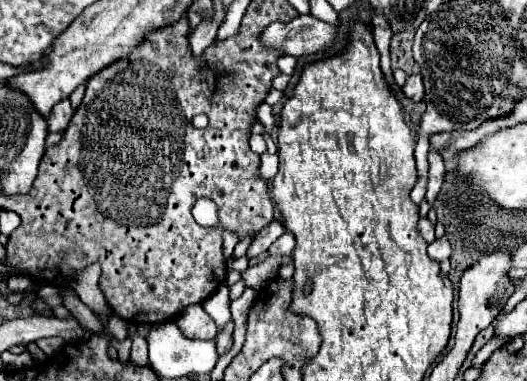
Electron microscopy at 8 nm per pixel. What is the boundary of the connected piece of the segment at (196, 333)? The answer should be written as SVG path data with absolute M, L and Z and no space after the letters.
M197 304L181 310L179 316L175 318L175 324L183 330L183 334L187 334L187 338L213 340L219 332L215 320L209 318L209 314L203 308L199 308Z

